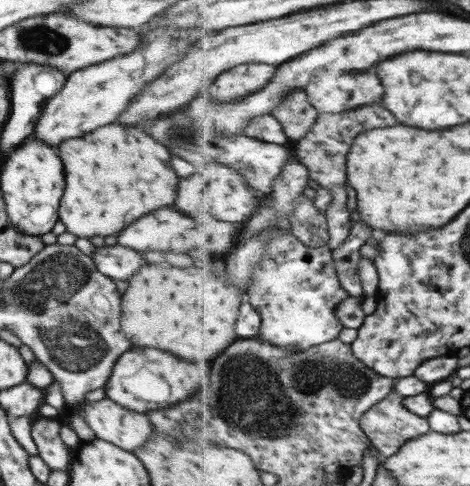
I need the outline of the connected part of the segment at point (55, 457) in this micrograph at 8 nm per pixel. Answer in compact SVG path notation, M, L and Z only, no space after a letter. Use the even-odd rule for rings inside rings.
M41 418L32 423L31 435L38 450L38 456L50 467L50 470L70 470L70 452L62 438L61 425L52 418Z

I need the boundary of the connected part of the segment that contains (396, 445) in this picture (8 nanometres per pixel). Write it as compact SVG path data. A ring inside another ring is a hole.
M396 391L370 408L362 416L360 426L376 446L376 450L384 456L398 454L408 440L420 438L430 432L428 418L412 412L407 406L407 398Z

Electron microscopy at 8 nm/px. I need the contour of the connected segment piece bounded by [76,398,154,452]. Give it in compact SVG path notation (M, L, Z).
M108 398L98 402L85 401L76 406L95 436L127 452L135 452L152 436L152 423L145 413L138 413L112 402Z

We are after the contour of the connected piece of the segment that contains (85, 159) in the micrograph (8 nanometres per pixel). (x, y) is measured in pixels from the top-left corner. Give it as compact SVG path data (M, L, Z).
M108 124L104 128L96 128L96 132L88 132L82 138L64 140L58 150L60 150L60 160L64 164L66 188L57 214L59 220L66 224L66 231L78 238L118 234L122 228L126 228L140 216L158 210L162 206L174 204L178 176L170 168L170 152L142 130Z

